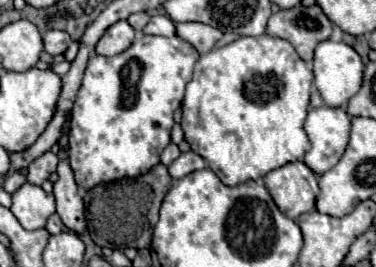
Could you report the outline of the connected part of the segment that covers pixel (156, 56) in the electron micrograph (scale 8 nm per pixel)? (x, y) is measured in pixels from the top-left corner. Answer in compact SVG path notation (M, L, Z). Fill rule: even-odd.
M140 36L128 50L116 56L94 54L88 58L80 90L76 94L72 110L70 130L70 162L80 188L92 188L108 184L118 178L136 178L146 174L160 162L160 154L170 142L170 130L174 126L172 114L182 104L184 88L192 80L192 68L198 60L198 52L186 40L172 36Z

